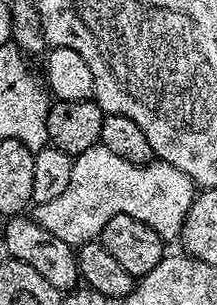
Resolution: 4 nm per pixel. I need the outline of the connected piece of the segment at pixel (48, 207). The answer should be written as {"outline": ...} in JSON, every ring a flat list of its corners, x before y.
{"outline":[[99,143,74,157,72,179,64,195,56,195,56,199,43,205,34,205,32,216,44,231,75,247,101,238,102,228,116,215,140,219,140,223,159,233,163,242,170,243,181,234,195,196,194,181,182,171,176,171,176,167,157,159,149,165,133,165,128,159,120,159,120,155,112,155,108,147]]}

